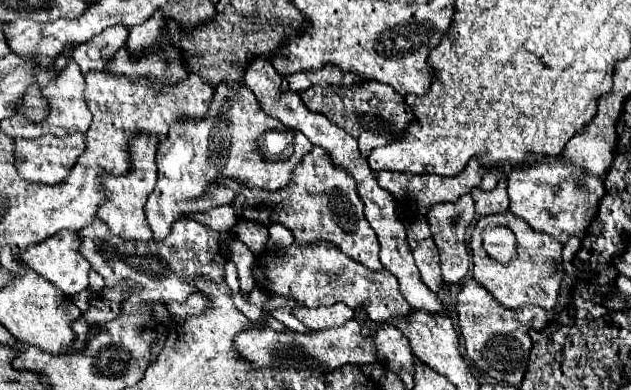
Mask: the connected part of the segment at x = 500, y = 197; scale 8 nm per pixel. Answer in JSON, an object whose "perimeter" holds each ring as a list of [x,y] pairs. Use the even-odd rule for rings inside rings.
{"perimeter":[[[506,177],[498,183],[498,187],[490,193],[474,189],[472,197],[476,197],[476,215],[496,215],[508,211],[508,193],[506,193]]]}

